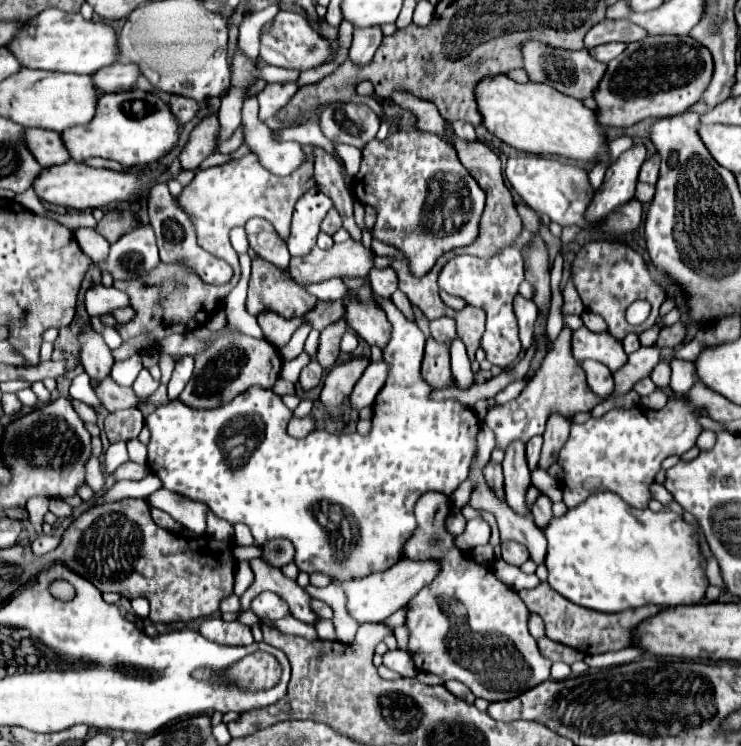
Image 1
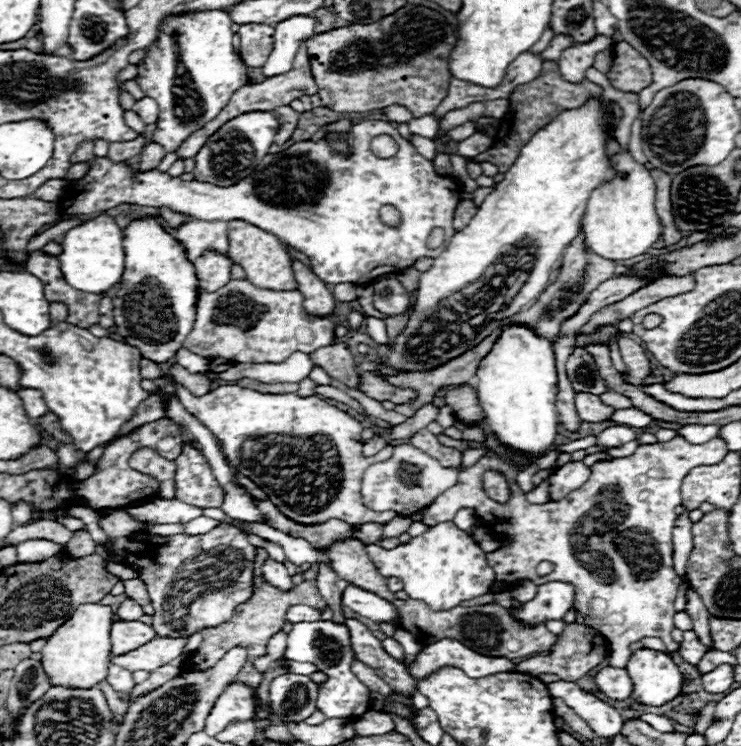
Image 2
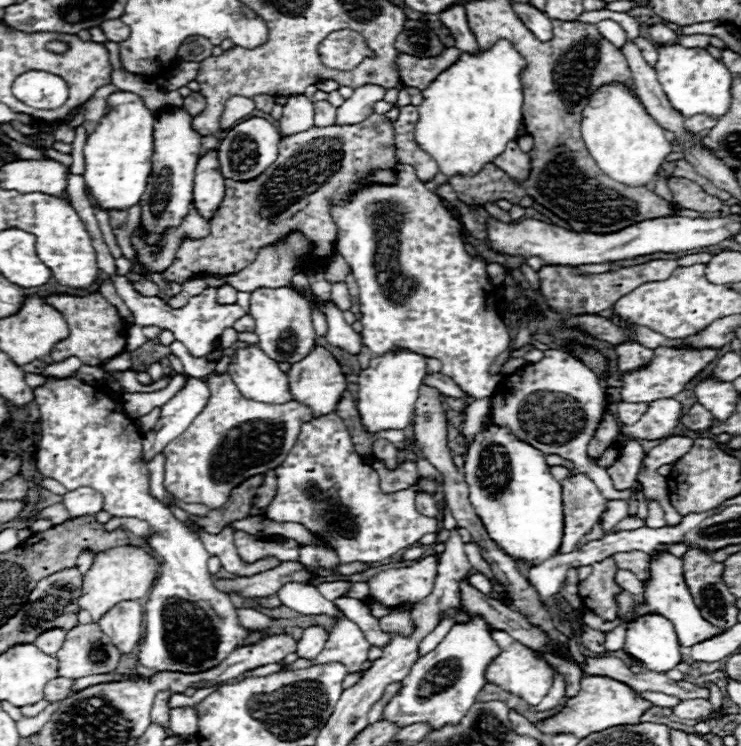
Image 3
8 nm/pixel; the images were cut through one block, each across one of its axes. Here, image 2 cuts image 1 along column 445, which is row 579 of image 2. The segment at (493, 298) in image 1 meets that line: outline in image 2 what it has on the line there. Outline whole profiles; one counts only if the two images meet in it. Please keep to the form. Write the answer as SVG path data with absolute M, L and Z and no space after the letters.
M268 560L262 566L262 576L266 578L266 582L270 582L272 586L280 588L280 590L290 590L294 584L290 580L290 574L286 572L286 568L282 564L278 564L276 560Z

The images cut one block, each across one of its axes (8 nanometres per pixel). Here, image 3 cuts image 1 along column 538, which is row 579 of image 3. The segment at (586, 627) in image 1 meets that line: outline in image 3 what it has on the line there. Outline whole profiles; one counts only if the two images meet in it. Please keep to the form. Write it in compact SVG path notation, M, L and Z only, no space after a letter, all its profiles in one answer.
M608 556L602 562L596 562L592 566L592 574L578 586L578 594L584 606L608 622L612 622L618 616L616 596L620 594L622 588L614 580L616 572L618 566L614 558Z

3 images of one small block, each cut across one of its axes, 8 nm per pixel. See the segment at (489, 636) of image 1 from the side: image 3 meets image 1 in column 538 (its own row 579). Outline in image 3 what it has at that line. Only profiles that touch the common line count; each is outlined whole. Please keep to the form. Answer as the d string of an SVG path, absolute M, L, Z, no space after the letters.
M670 552L652 554L650 574L652 574L652 578L644 584L646 586L646 604L638 610L638 614L652 614L654 612L654 614L662 614L664 618L668 618L674 624L680 646L688 646L688 648L724 632L724 630L712 626L710 622L706 622L702 618L700 610L696 608L694 598L688 592L688 586L686 586L684 576L682 576L682 560L680 558L672 556Z

